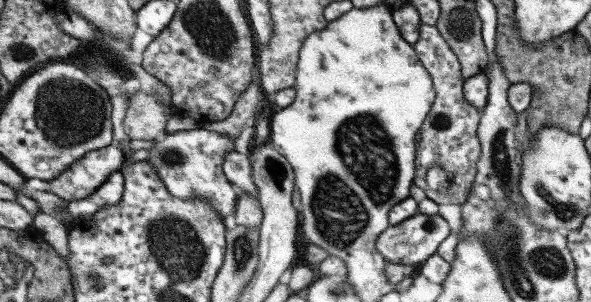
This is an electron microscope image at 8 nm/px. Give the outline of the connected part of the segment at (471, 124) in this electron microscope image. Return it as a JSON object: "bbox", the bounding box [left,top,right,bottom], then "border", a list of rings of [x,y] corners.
{"bbox":[412,22,480,204],"border":[[[419,22],[419,37],[417,42],[412,46],[414,48],[417,59],[421,62],[425,71],[429,74],[434,88],[434,101],[431,103],[429,112],[423,119],[419,136],[419,143],[415,149],[414,165],[421,168],[414,168],[413,184],[417,188],[423,190],[427,198],[433,198],[433,192],[427,188],[425,182],[425,172],[433,166],[441,166],[441,164],[455,164],[457,166],[457,174],[461,174],[465,178],[465,186],[461,198],[455,194],[445,194],[449,200],[453,198],[455,201],[449,204],[461,204],[467,195],[470,194],[471,183],[474,181],[476,173],[476,162],[480,155],[480,146],[476,136],[476,129],[480,119],[480,109],[472,107],[462,95],[462,86],[464,79],[460,73],[459,62],[455,58],[455,53],[448,47],[441,38],[441,34],[434,26],[425,25]]]}

